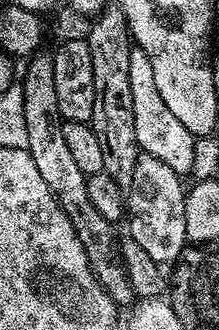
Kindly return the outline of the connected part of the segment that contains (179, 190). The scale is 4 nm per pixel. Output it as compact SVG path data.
M140 153L133 168L133 184L125 198L125 214L131 217L130 241L136 242L146 255L160 264L174 264L188 245L185 232L185 193L184 179L173 168L161 164L153 156Z

